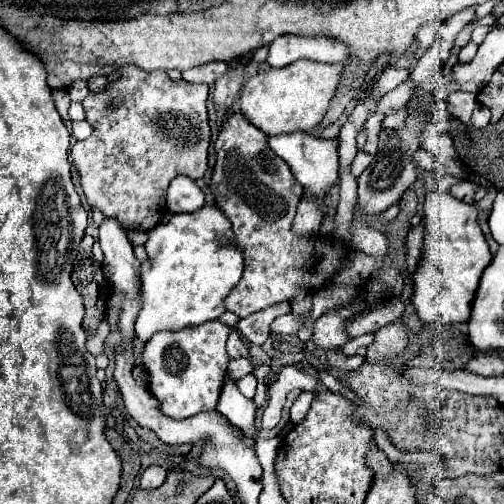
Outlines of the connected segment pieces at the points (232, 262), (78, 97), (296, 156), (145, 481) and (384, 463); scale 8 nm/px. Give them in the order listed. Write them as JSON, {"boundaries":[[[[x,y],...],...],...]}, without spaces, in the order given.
{"boundaries":[[[[204,205],[194,213],[172,215],[172,219],[164,225],[156,225],[150,231],[150,239],[146,241],[148,261],[142,263],[142,303],[144,307],[136,319],[136,337],[140,341],[150,341],[150,337],[162,329],[178,331],[184,327],[200,325],[210,319],[218,319],[224,311],[224,299],[232,291],[232,287],[240,281],[244,269],[244,253],[234,243],[234,233],[228,217],[216,205]]],[[[76,81],[76,83],[72,83],[72,87],[68,89],[68,93],[70,93],[70,99],[72,101],[82,103],[84,97],[90,93],[90,89],[88,89],[88,83],[86,81]]],[[[288,133],[288,135],[276,135],[268,139],[270,149],[282,157],[294,175],[298,175],[298,183],[304,187],[304,191],[316,199],[322,199],[330,193],[330,189],[338,181],[338,139],[322,139],[314,137],[310,133]]],[[[150,465],[140,475],[140,487],[142,489],[156,489],[166,481],[166,469],[160,465]]],[[[372,445],[372,447],[366,451],[366,463],[370,465],[370,469],[374,469],[374,473],[376,473],[378,477],[388,475],[388,471],[392,469],[392,463],[390,463],[388,457],[384,455],[384,451],[378,449],[376,445]]]]}

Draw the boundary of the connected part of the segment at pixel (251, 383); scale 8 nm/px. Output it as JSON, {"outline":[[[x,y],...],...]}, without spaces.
{"outline":[[[250,373],[237,381],[237,386],[242,394],[252,399],[255,396],[257,379]]]}

